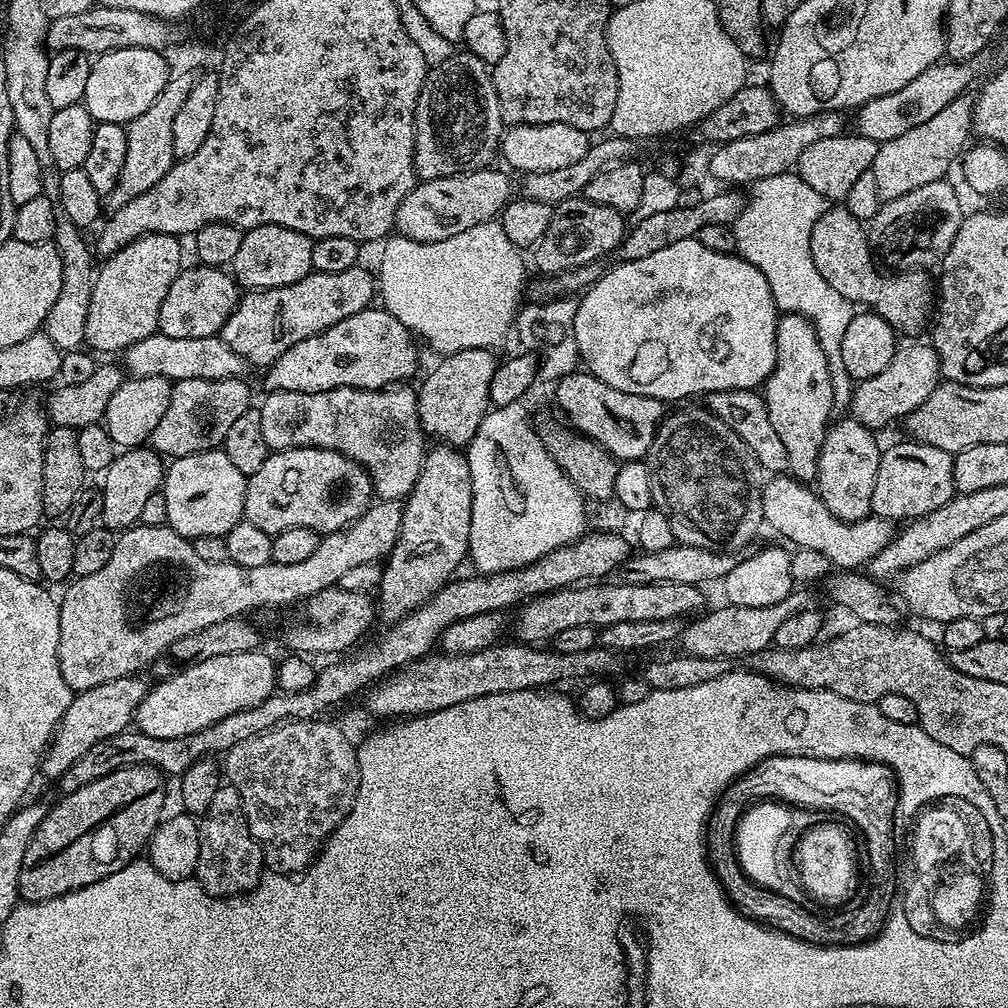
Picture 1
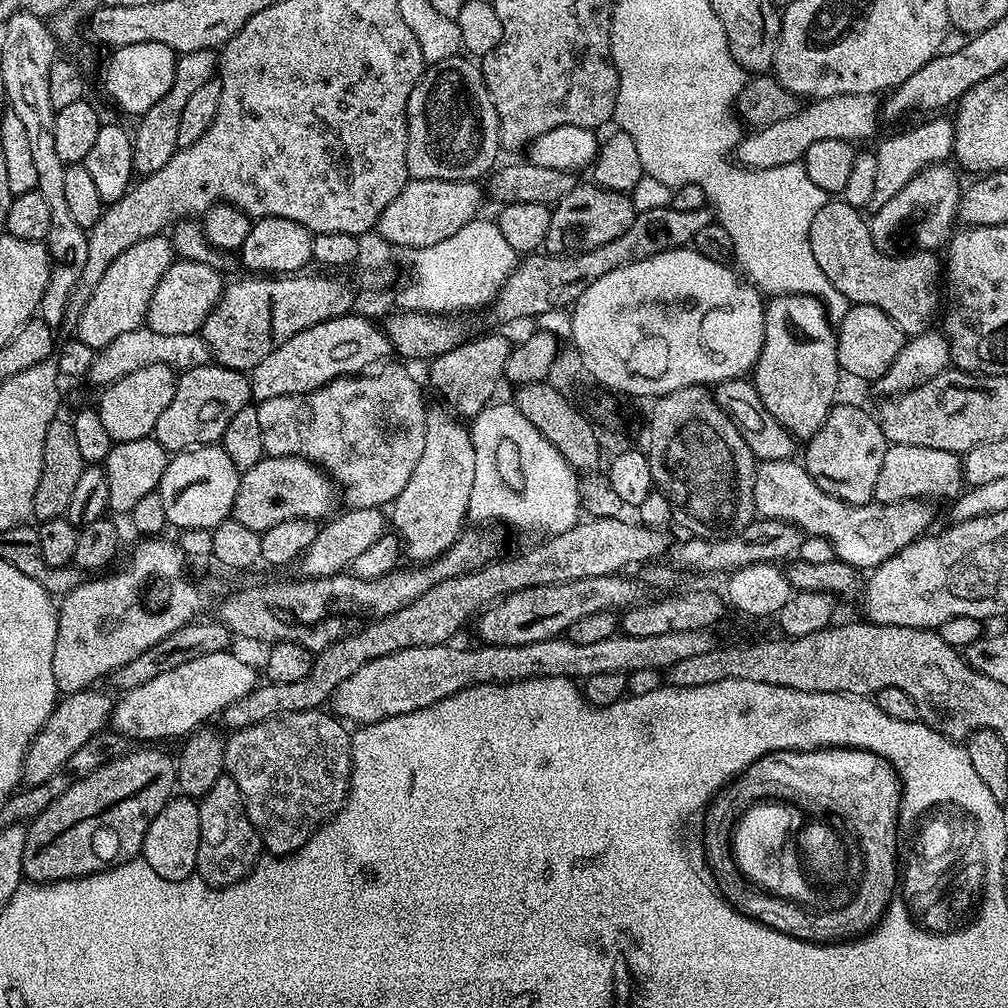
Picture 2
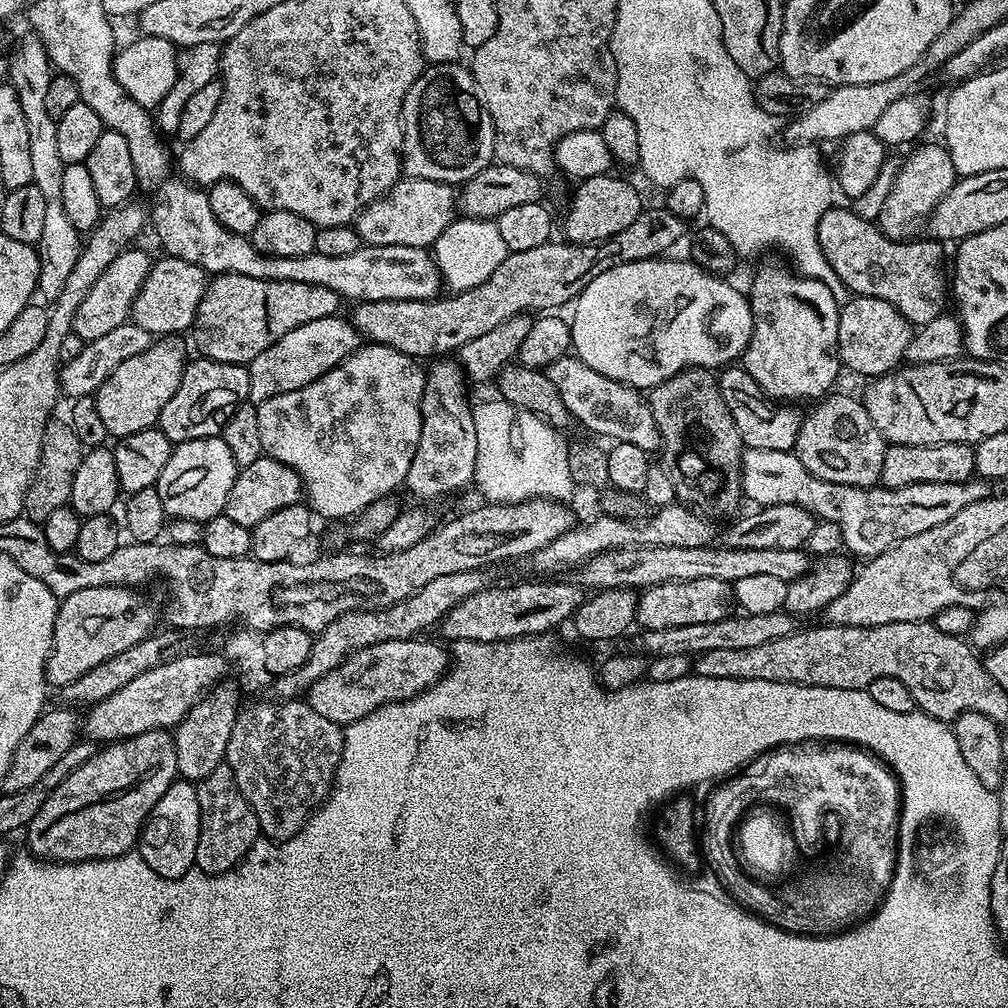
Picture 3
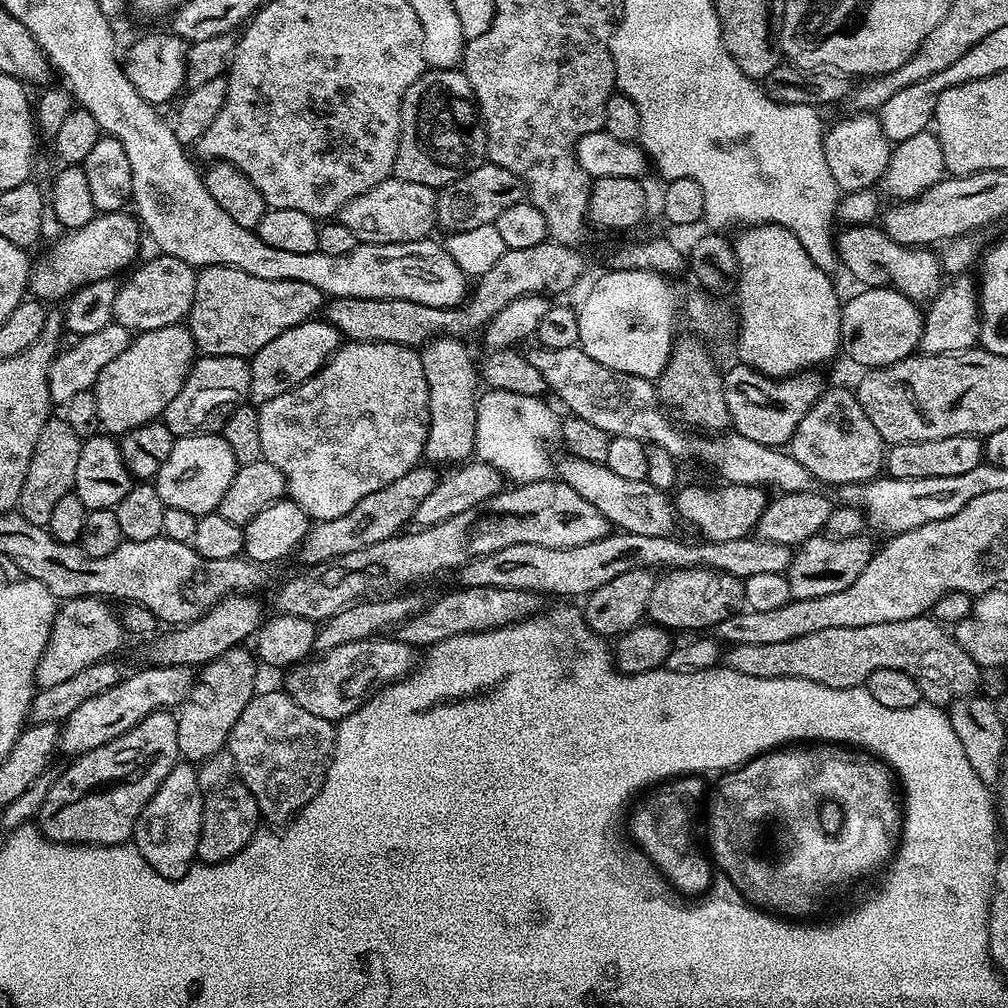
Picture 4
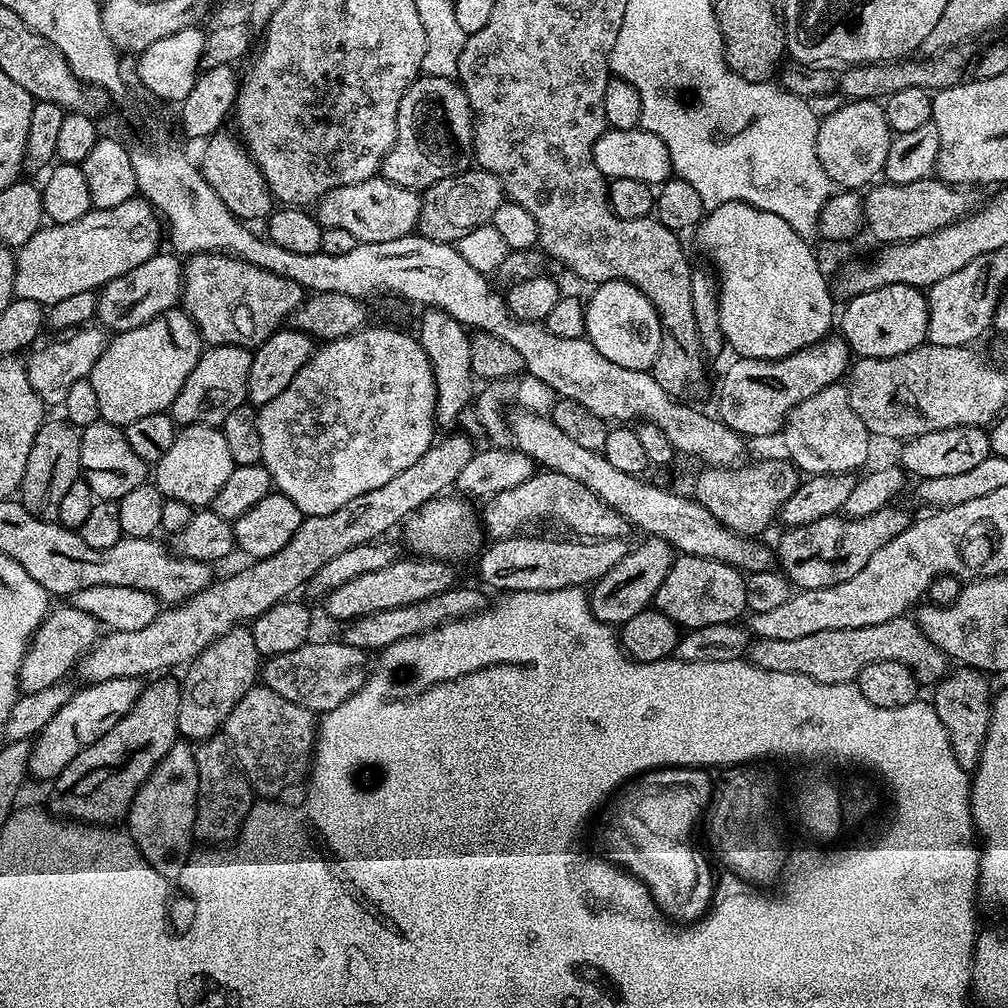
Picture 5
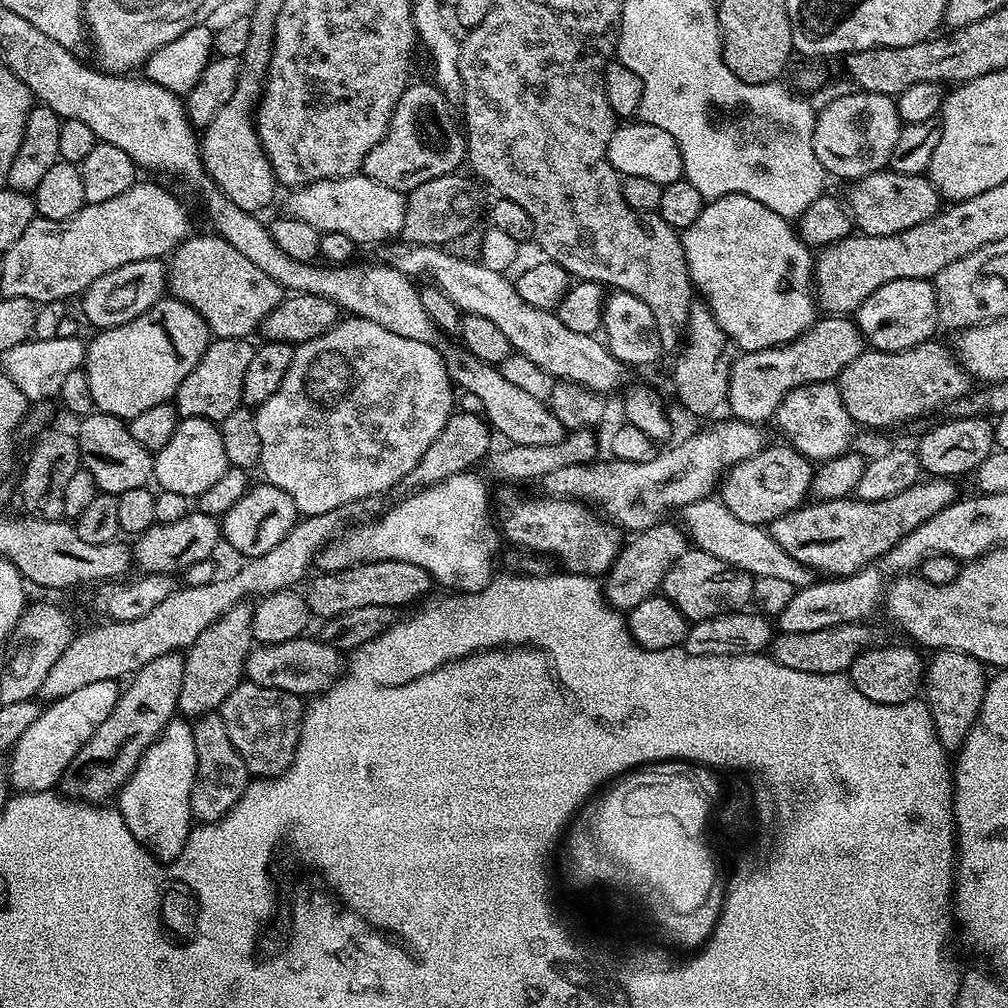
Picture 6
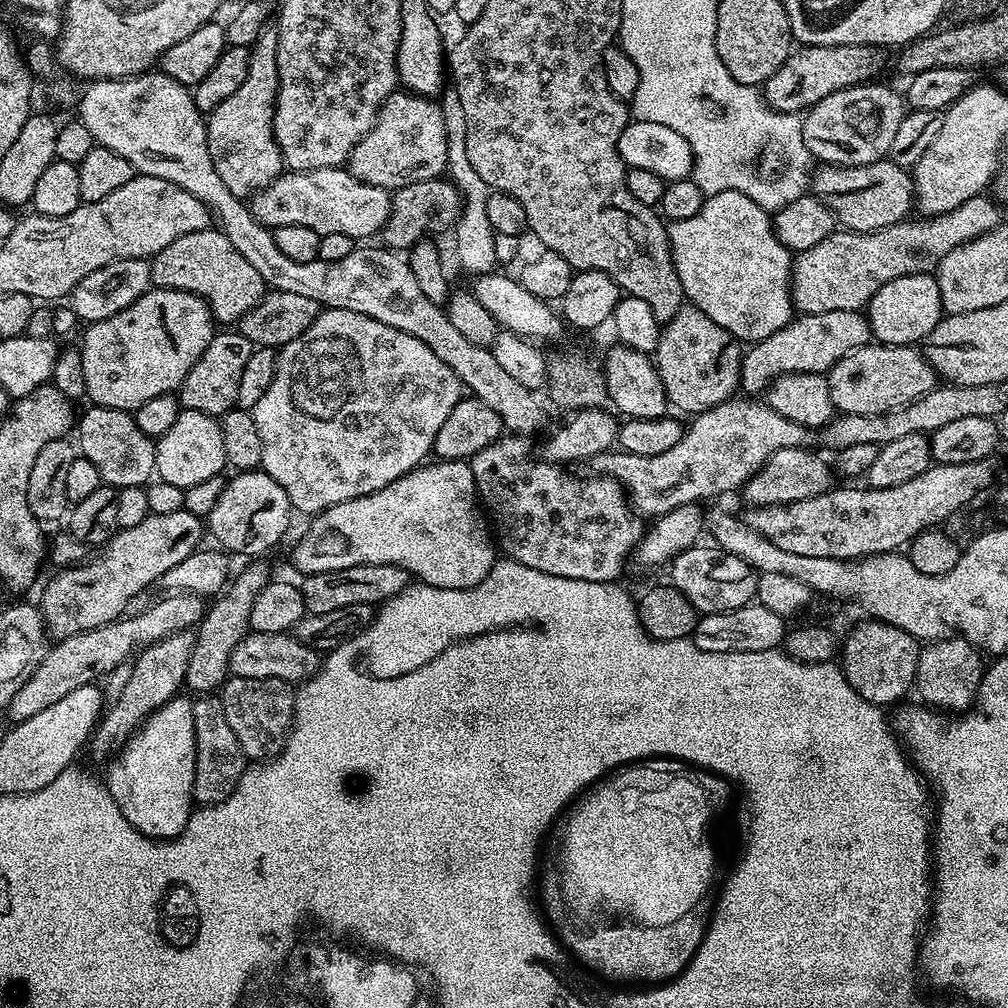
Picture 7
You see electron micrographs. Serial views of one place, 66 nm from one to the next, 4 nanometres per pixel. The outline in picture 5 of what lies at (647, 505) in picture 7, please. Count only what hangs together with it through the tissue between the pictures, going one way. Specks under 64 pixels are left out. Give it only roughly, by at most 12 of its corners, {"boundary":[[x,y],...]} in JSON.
{"boundary":[[536,470],[483,501],[492,540],[553,520],[576,538],[630,525],[566,474]]}

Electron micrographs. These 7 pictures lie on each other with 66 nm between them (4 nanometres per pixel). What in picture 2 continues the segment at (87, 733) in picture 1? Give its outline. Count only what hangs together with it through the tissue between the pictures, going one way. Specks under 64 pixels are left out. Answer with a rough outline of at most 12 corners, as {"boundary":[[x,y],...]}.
{"boundary":[[113,697],[57,699],[24,755],[22,780],[41,784],[109,727]]}

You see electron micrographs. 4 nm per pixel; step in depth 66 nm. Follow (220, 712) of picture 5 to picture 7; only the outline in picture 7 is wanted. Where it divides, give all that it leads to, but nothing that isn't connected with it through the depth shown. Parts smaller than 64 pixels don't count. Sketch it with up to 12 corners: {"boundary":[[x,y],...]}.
{"boundary":[[256,558],[207,605],[184,680],[213,693],[270,579]]}

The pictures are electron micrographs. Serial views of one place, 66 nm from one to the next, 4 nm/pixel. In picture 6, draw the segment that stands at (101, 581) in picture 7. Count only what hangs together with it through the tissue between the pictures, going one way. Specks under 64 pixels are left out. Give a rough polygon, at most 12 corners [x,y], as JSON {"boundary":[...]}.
{"boundary":[[190,510],[134,540],[140,572],[180,574],[215,557],[222,524]]}

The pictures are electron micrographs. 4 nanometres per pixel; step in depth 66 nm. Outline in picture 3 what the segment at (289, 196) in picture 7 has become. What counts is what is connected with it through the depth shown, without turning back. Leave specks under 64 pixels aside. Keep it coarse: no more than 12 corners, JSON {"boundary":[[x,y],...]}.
{"boundary":[[402,178],[361,210],[365,245],[431,249],[457,216],[453,185]]}

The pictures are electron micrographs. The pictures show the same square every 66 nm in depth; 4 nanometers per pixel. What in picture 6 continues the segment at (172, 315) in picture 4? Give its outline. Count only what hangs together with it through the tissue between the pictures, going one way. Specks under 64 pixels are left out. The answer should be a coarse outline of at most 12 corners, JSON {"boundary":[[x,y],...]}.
{"boundary":[[163,259],[126,262],[79,297],[93,329],[122,326],[165,295]]}

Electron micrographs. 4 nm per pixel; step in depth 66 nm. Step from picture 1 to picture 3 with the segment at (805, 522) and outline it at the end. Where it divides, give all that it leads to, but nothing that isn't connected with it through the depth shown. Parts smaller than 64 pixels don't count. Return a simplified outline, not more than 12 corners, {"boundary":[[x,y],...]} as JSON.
{"boundary":[[745,447],[743,495],[841,527],[882,554],[990,495],[989,481],[859,488],[795,451]]}

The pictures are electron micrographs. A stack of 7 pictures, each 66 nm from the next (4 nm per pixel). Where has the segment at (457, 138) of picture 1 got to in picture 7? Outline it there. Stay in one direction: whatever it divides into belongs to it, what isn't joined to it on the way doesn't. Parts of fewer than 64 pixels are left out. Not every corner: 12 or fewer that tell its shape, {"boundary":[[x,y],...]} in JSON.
{"boundary":[[397,90],[347,171],[395,190],[447,169],[435,99]]}

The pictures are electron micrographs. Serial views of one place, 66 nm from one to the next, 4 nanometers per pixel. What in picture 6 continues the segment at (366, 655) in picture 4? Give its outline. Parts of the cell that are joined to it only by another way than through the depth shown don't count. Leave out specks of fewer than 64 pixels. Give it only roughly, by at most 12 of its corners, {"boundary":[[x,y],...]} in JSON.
{"boundary":[[319,638],[261,644],[247,683],[301,698],[327,692],[342,656]]}

